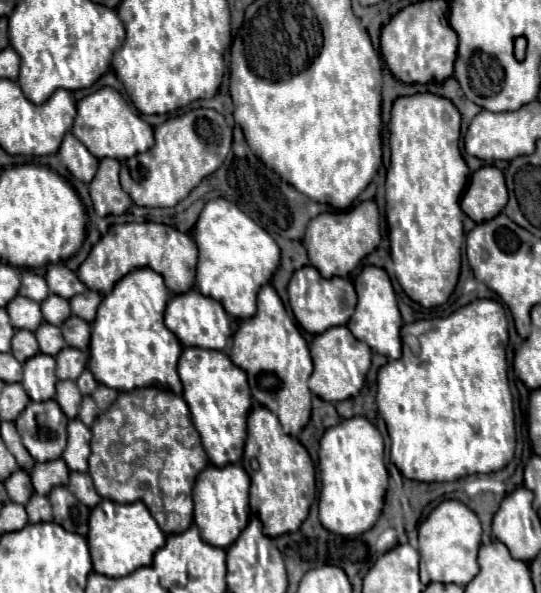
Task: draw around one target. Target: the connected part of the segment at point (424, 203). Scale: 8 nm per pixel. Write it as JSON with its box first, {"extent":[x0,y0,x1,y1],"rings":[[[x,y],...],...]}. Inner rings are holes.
{"extent":[386,92,470,306],"rings":[[[428,92],[404,96],[394,102],[388,128],[392,162],[386,174],[386,219],[390,228],[390,252],[396,280],[420,306],[440,306],[448,302],[456,288],[461,269],[461,250],[465,242],[460,198],[468,184],[470,170],[460,152],[460,112],[450,100]]]}

